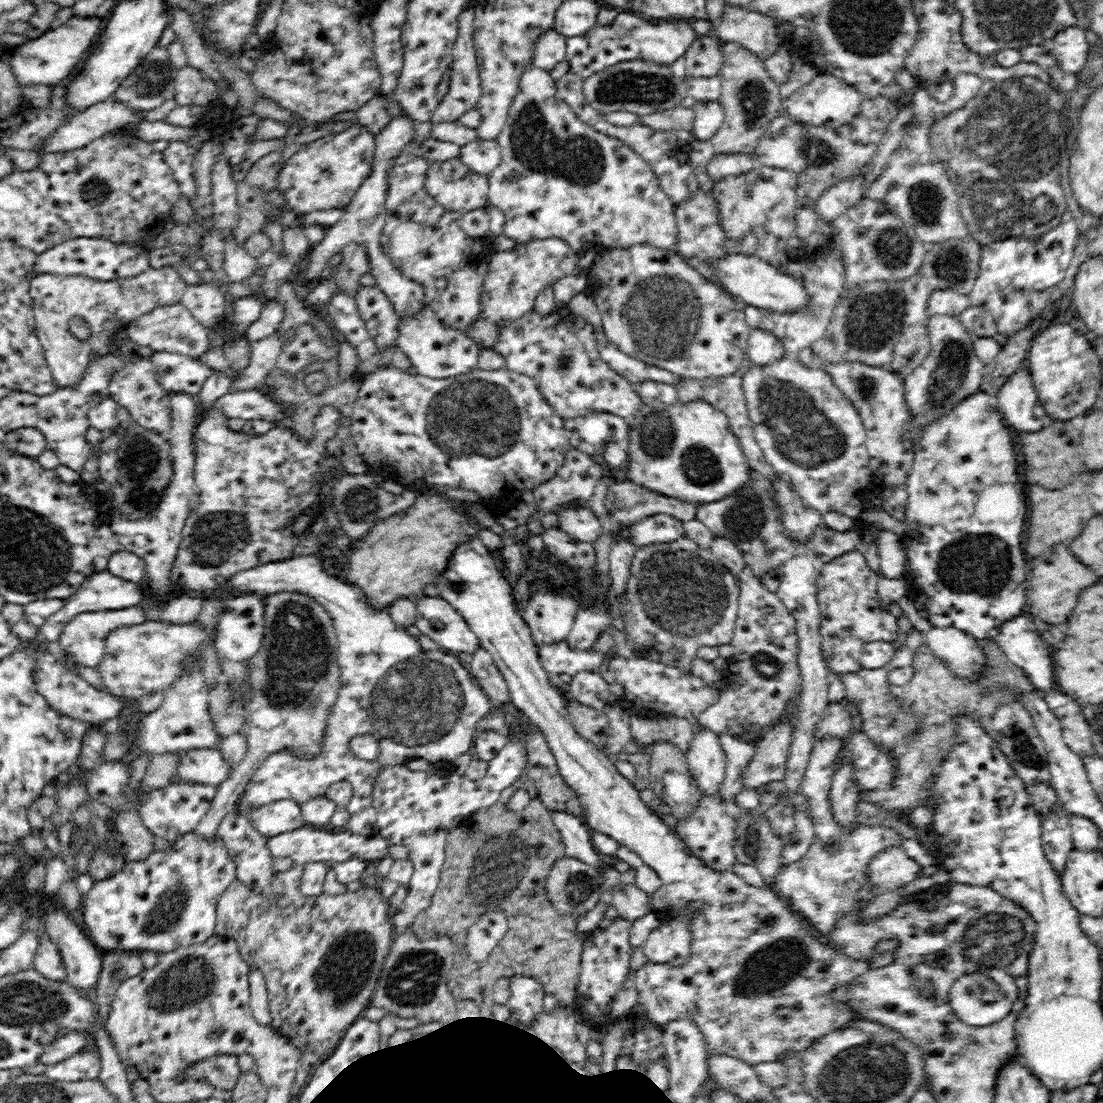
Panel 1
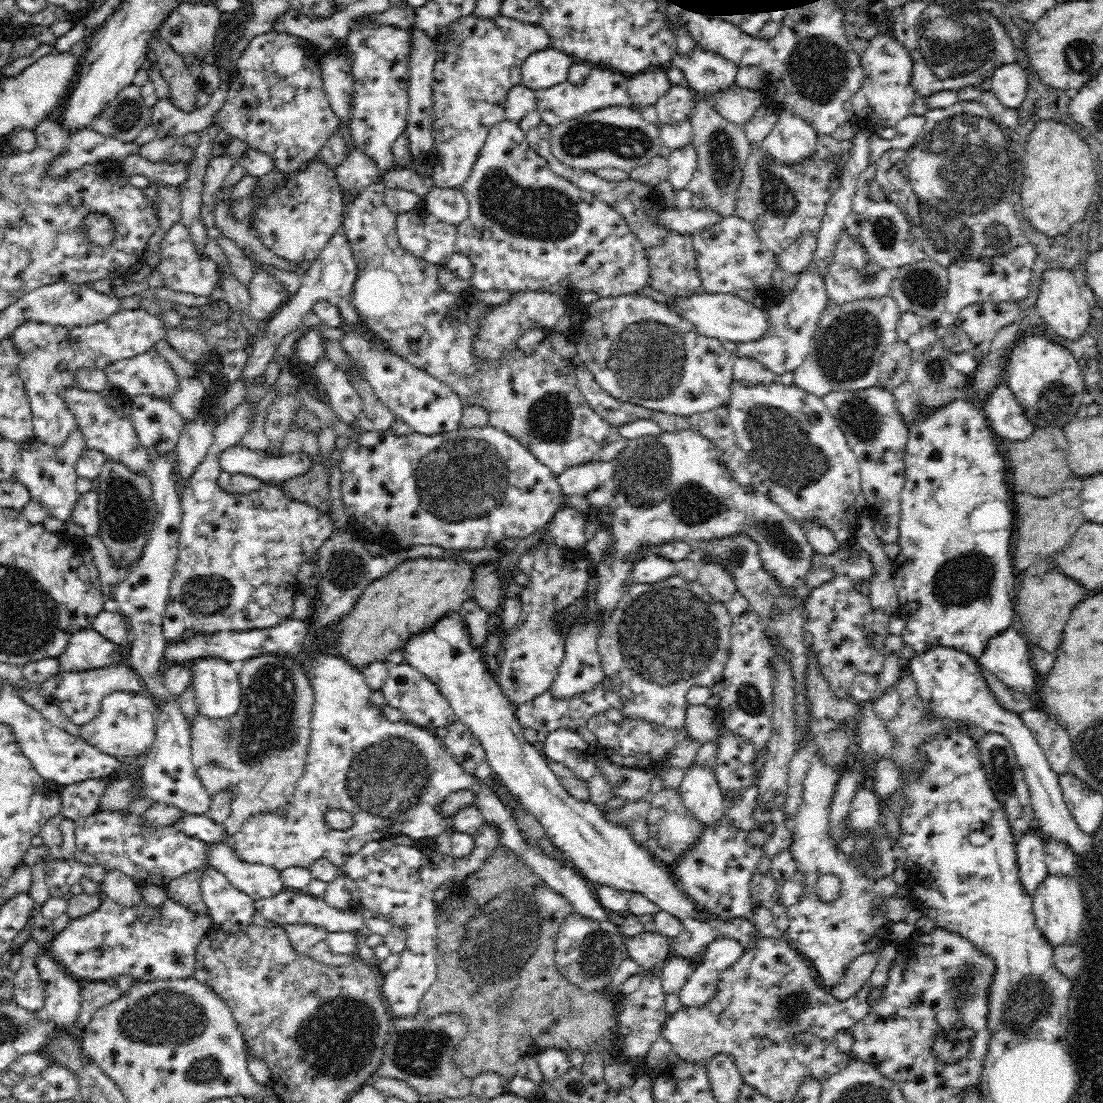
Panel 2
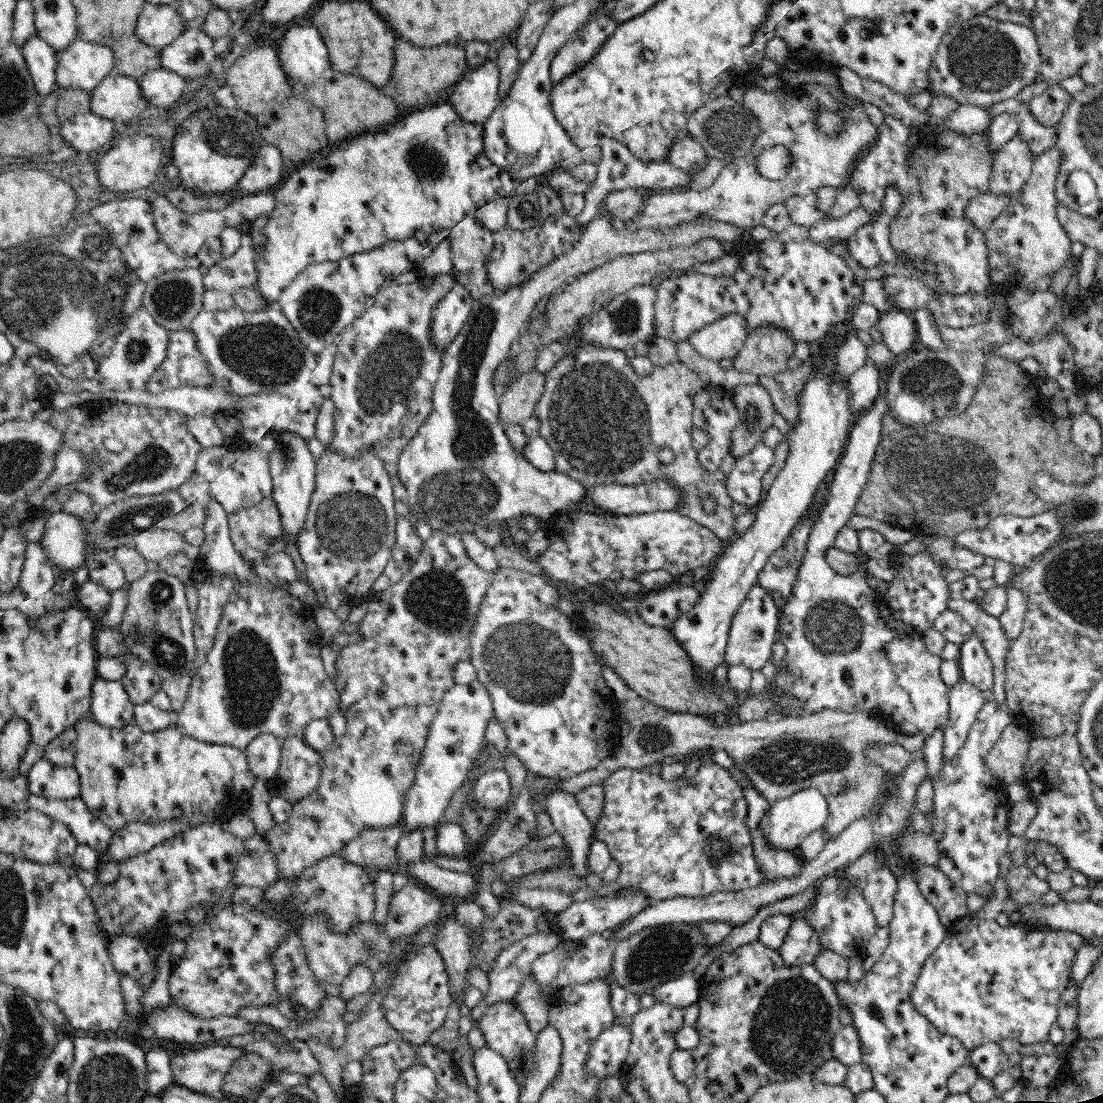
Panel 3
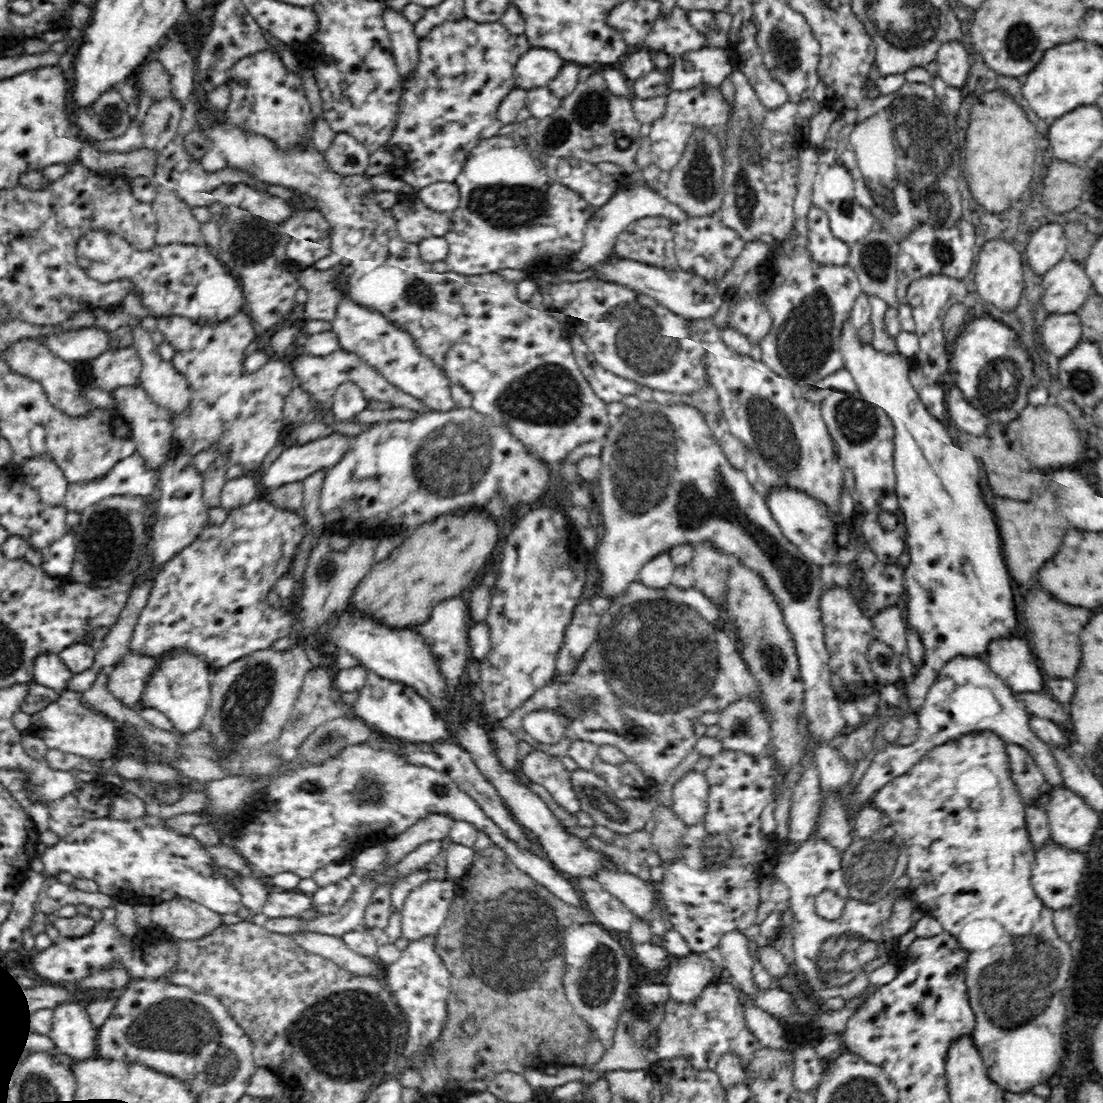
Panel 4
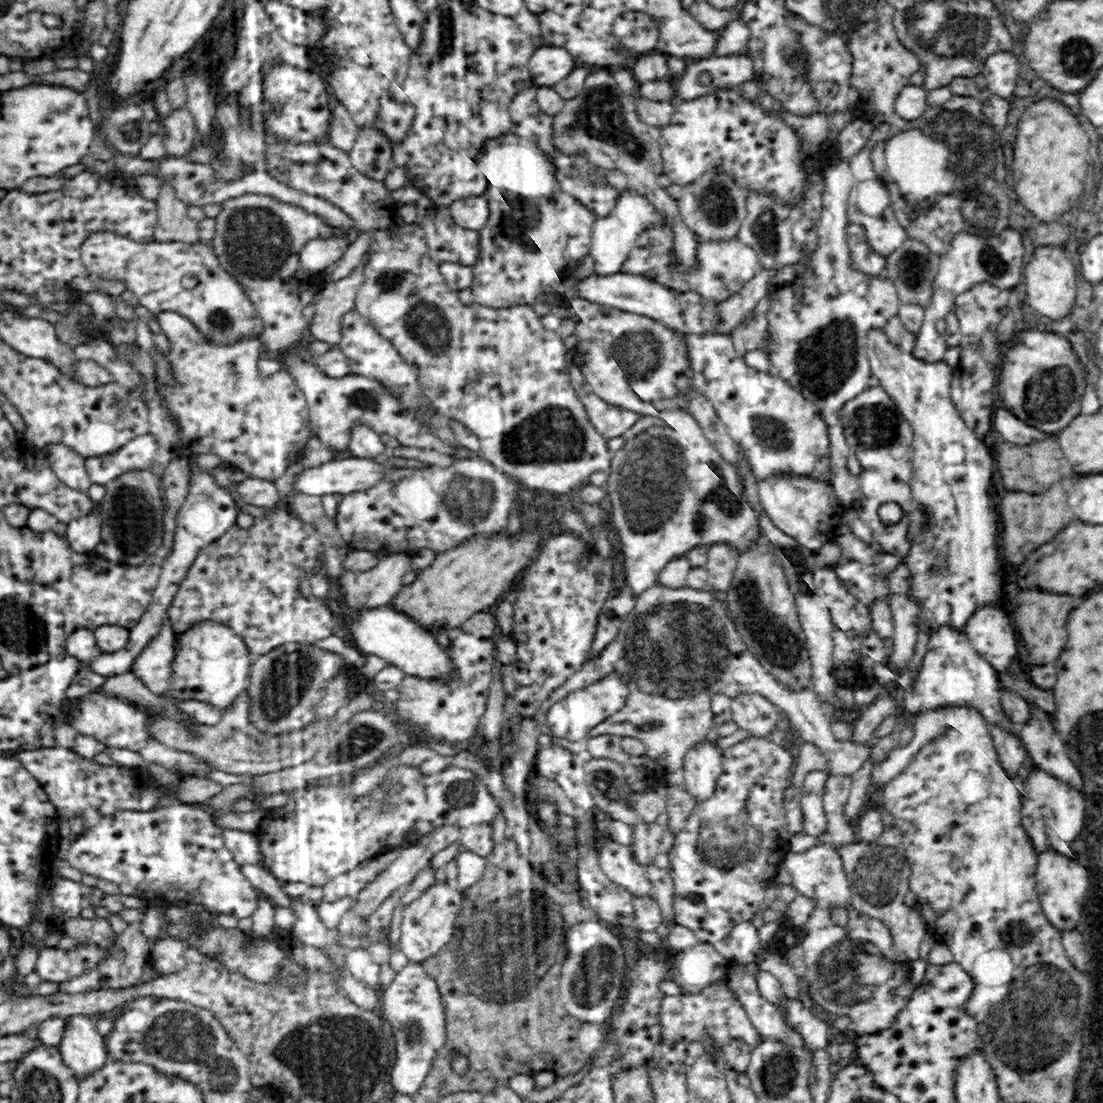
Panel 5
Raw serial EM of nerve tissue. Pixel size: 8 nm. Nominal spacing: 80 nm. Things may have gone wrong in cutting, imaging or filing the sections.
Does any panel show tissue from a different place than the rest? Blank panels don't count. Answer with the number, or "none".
none

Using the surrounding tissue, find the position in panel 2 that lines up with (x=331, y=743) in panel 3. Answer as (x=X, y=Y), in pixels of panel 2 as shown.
(x=442, y=274)

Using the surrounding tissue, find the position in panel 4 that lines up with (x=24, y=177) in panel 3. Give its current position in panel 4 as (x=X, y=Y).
(x=1026, y=173)

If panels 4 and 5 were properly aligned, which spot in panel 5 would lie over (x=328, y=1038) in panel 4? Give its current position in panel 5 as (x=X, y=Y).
(x=321, y=1058)

